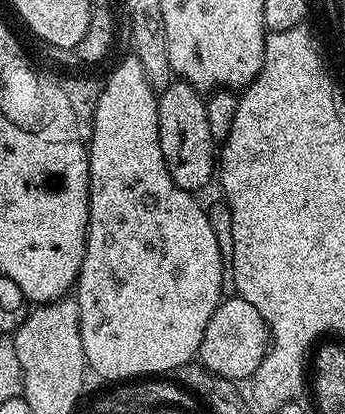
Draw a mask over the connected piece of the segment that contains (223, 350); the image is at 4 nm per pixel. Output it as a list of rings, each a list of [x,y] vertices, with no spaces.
[[[225,297],[215,313],[211,313],[211,321],[207,321],[199,361],[207,369],[211,369],[211,373],[234,381],[249,381],[259,369],[270,342],[269,327],[263,321],[259,309],[255,309],[255,305],[240,297]]]

